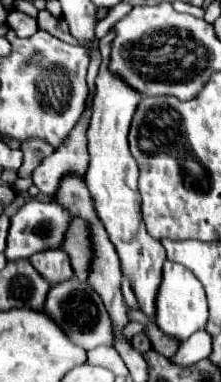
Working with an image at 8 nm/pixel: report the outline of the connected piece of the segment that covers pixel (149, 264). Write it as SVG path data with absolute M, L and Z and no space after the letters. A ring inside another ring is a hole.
M109 31L99 41L103 63L95 81L97 95L93 99L93 117L87 131L91 161L85 175L85 185L93 199L95 211L109 235L109 241L121 259L121 269L131 279L143 313L147 317L153 317L153 299L157 297L157 283L161 281L161 267L167 257L161 243L145 231L145 223L141 219L141 195L137 195L137 163L133 163L127 143L129 123L133 119L137 103L141 101L141 95L127 87L127 83L117 81L115 75L107 73L109 41L113 41L113 31Z

